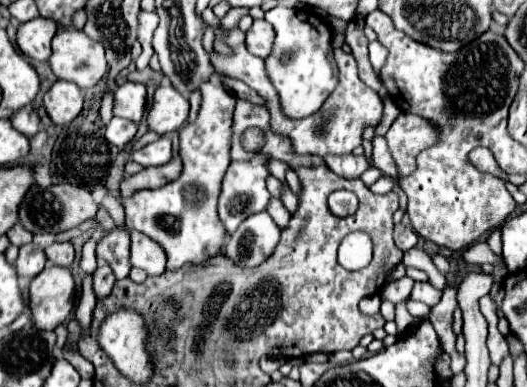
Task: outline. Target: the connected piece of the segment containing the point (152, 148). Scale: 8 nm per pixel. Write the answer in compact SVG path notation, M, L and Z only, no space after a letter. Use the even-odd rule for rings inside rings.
M159 137L155 143L149 143L143 149L133 151L131 159L143 167L165 165L171 159L171 141L167 137Z

